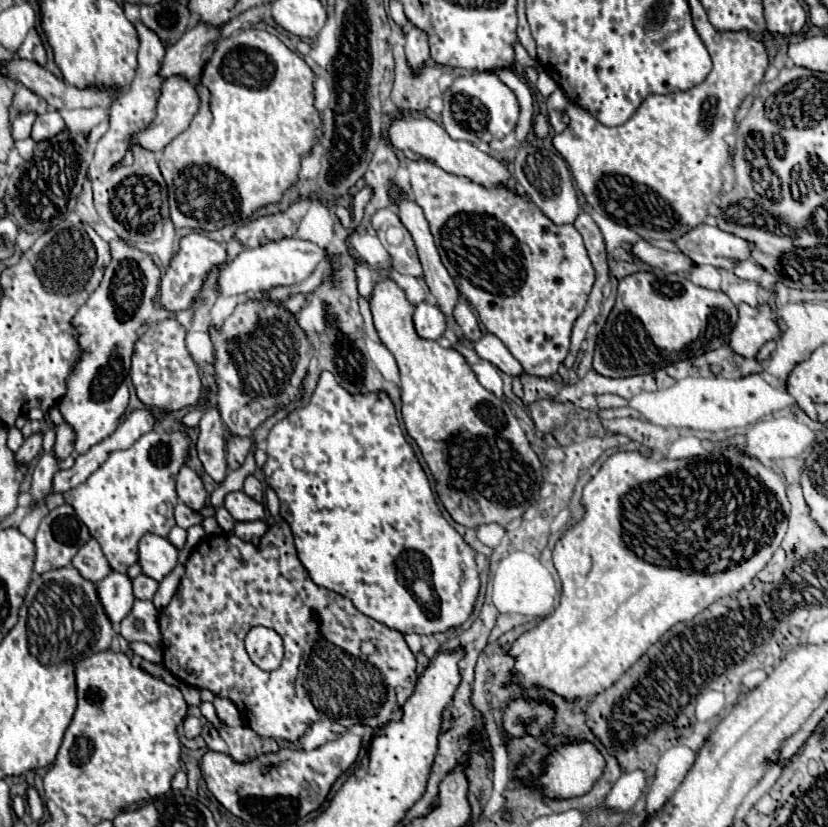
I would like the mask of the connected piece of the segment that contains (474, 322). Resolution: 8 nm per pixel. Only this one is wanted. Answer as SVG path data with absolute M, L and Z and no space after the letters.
M458 302L456 308L454 308L454 320L458 322L458 326L462 328L462 334L476 342L482 338L482 332L480 332L480 326L478 326L478 318L474 316L474 312L470 310L470 306L466 302Z

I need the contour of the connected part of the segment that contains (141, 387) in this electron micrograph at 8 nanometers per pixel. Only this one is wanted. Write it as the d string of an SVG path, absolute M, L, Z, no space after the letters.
M168 318L164 322L158 322L156 326L148 326L138 338L136 350L132 354L130 378L144 406L170 414L188 406L198 406L202 396L200 370L184 346L184 334L186 328L176 322L176 318Z

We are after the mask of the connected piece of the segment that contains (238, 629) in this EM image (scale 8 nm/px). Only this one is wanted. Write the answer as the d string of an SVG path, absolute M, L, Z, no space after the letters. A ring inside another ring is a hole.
M284 520L270 526L258 546L242 542L232 532L206 536L190 552L180 586L158 620L164 666L178 680L196 688L208 688L216 696L232 700L240 710L244 724L262 738L294 742L318 720L332 720L344 728L362 724L364 720L366 726L378 728L380 724L402 716L400 706L412 694L418 678L416 658L398 630L362 614L348 598L320 588L310 580L306 568L298 560L292 530ZM250 626L272 628L284 640L284 660L278 670L264 672L248 658L244 636ZM362 642L372 642L376 648L374 654L364 656L360 652Z

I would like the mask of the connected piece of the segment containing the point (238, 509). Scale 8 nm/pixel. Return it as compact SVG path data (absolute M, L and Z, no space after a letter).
M230 492L224 500L224 508L232 514L234 520L246 522L246 520L262 520L264 518L264 506L254 502L244 492Z

